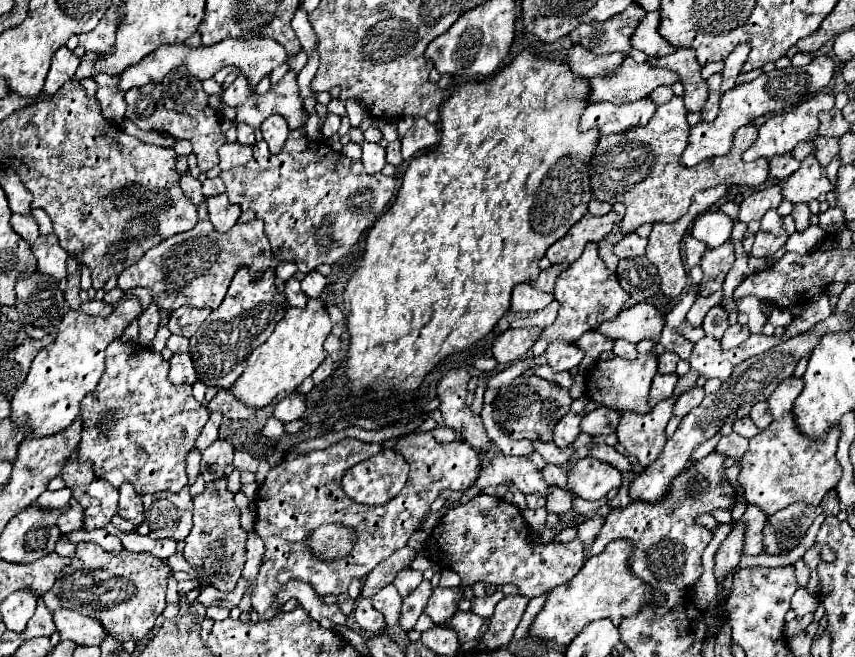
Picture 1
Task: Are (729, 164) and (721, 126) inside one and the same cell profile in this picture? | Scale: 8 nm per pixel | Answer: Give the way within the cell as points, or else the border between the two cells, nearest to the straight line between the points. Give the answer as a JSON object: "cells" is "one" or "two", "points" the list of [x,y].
{"cells":"two","points":[[690,167],[701,163],[704,159],[727,155],[731,152],[734,135],[744,125],[752,123]]}

